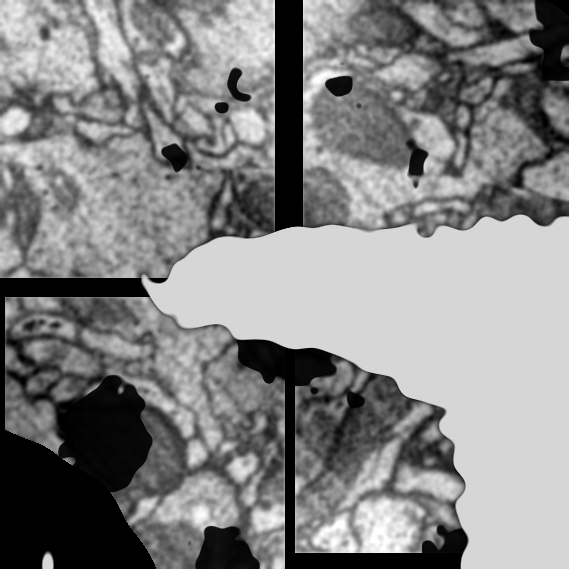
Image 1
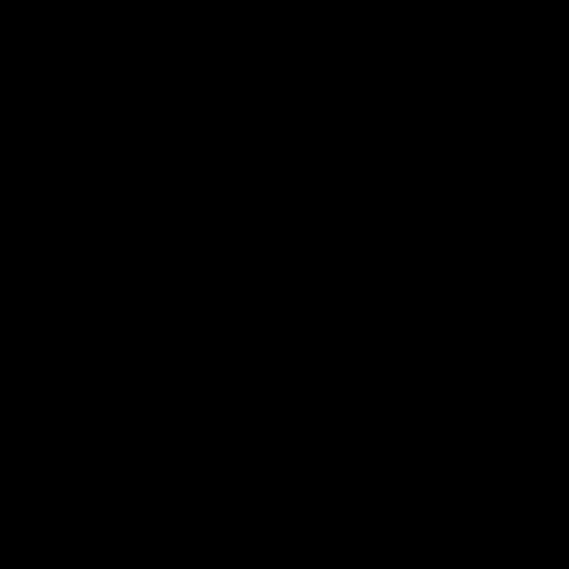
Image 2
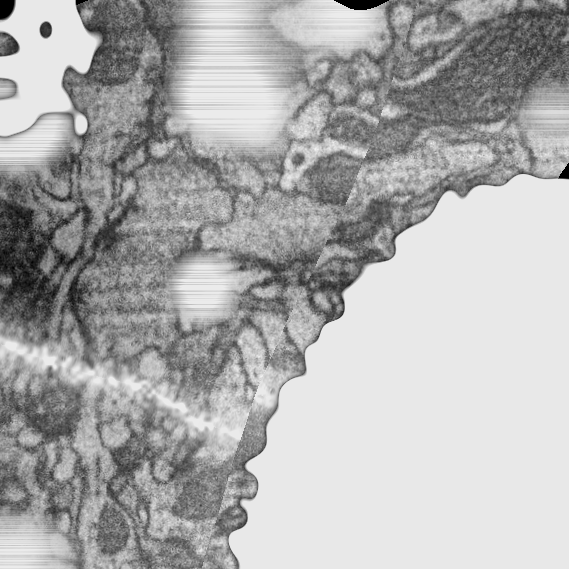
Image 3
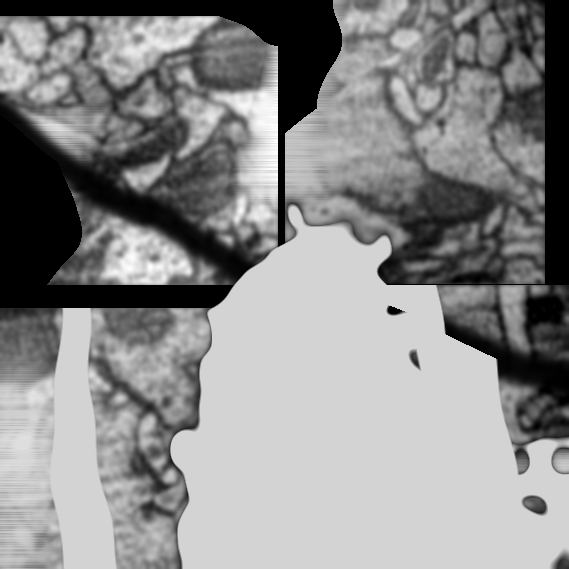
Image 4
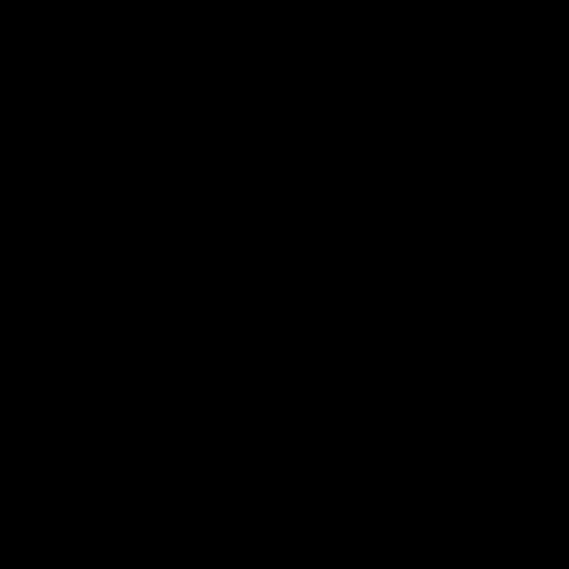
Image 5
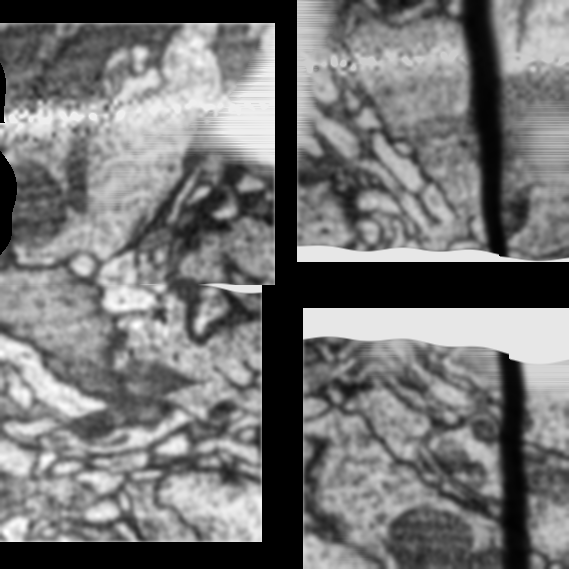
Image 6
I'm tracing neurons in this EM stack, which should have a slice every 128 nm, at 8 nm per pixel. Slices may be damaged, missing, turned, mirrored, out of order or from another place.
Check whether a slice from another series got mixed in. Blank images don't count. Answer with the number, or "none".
none

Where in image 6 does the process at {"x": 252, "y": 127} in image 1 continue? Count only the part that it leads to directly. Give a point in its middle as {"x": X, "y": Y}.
{"x": 117, "y": 298}

